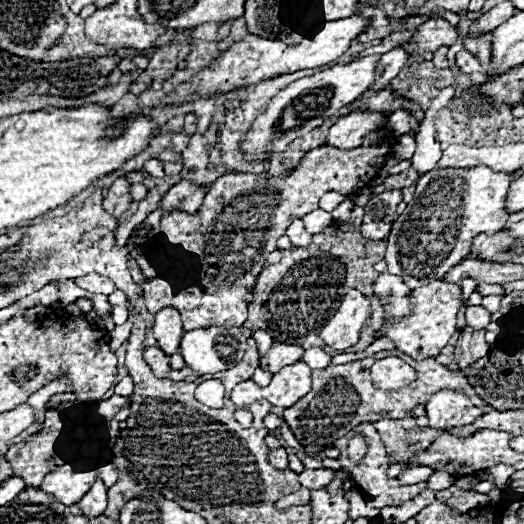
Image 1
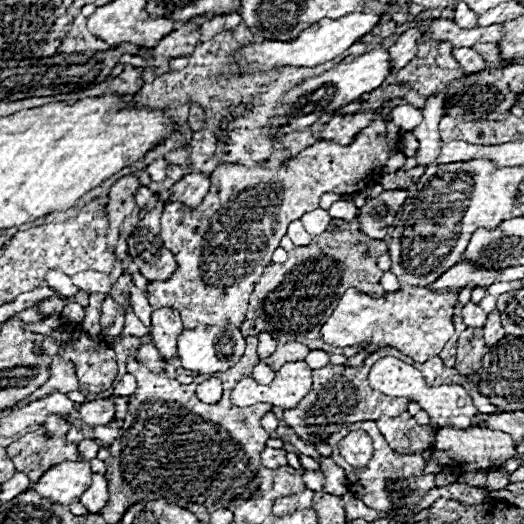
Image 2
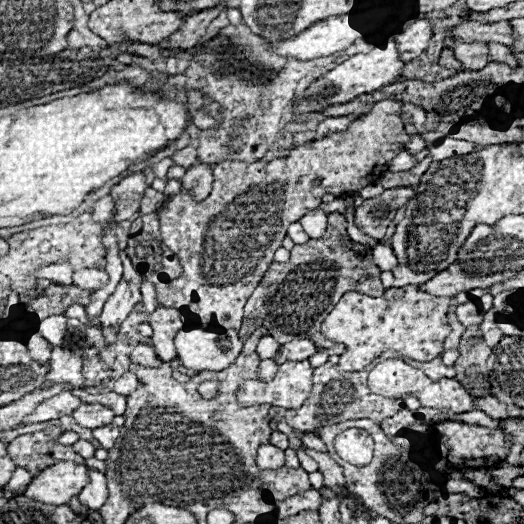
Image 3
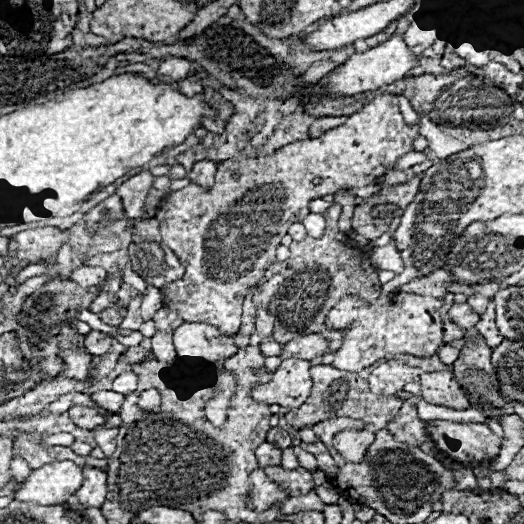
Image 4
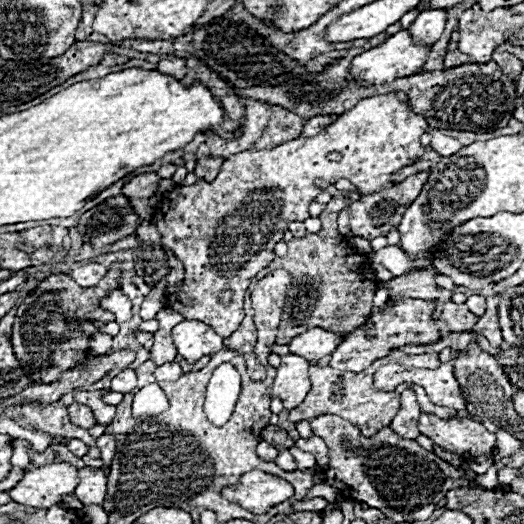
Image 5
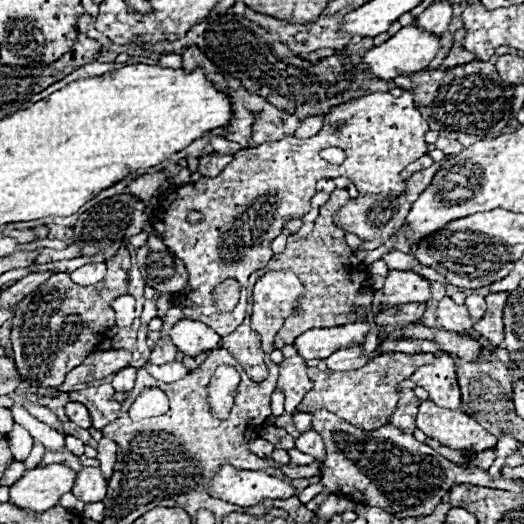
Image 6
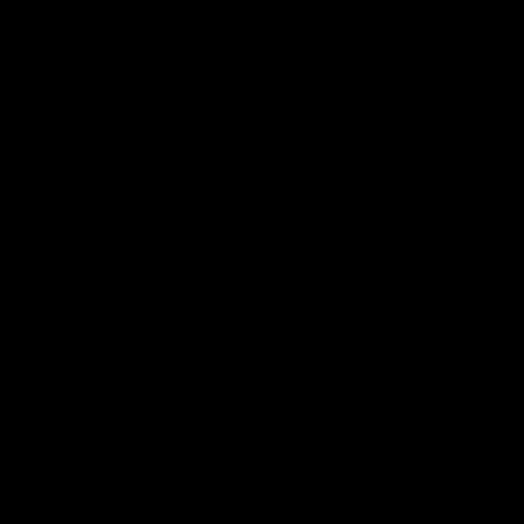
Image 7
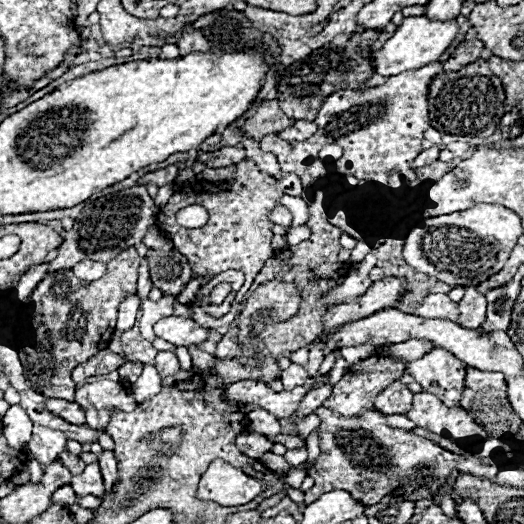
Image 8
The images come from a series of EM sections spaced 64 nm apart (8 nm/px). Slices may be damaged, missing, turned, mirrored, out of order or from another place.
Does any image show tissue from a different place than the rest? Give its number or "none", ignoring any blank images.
none

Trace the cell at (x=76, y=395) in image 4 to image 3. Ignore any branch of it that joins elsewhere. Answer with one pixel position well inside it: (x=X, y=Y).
(x=53, y=409)

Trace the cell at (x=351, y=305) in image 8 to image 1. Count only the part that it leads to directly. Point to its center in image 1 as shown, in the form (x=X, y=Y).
(x=482, y=272)

